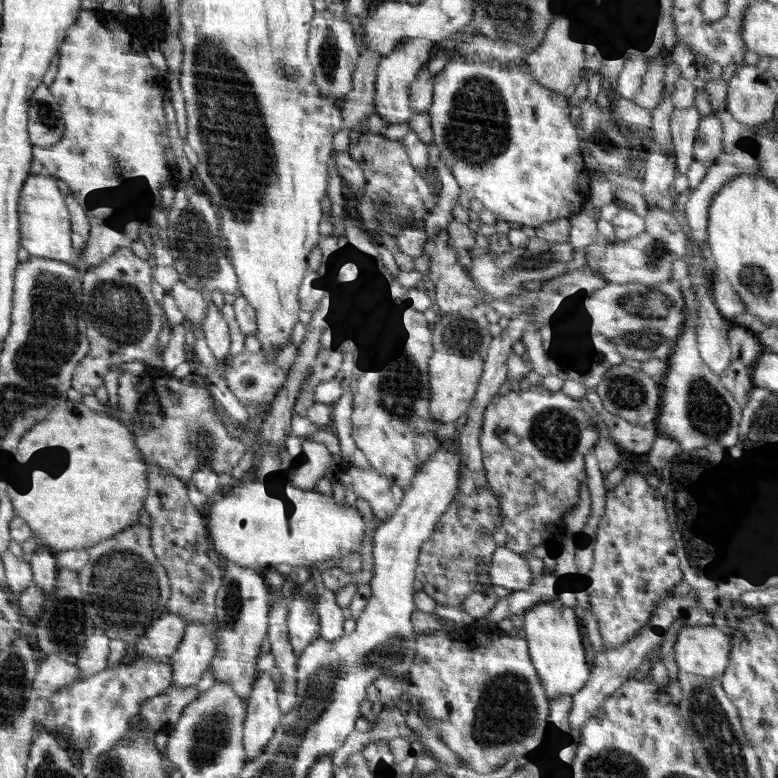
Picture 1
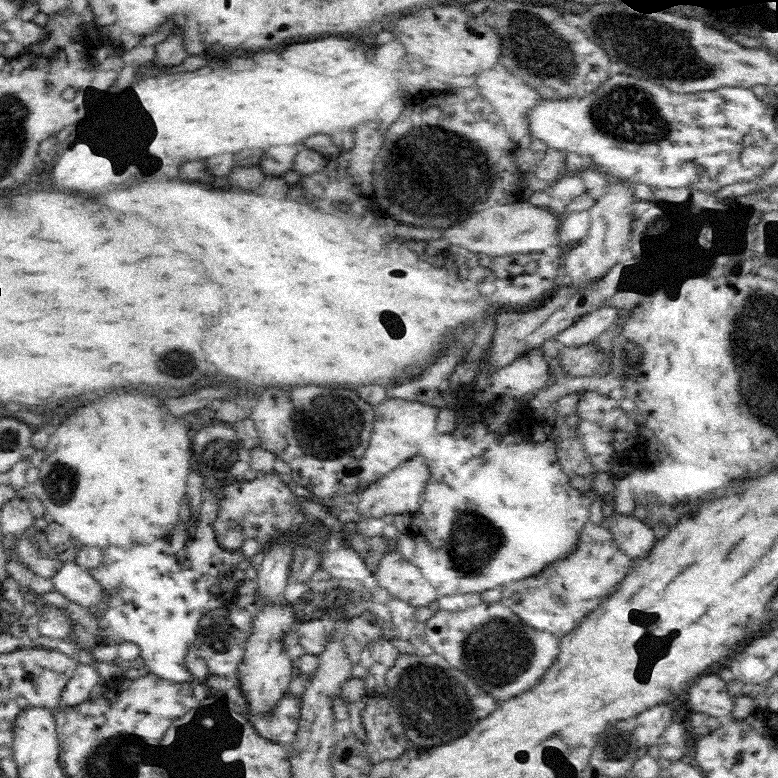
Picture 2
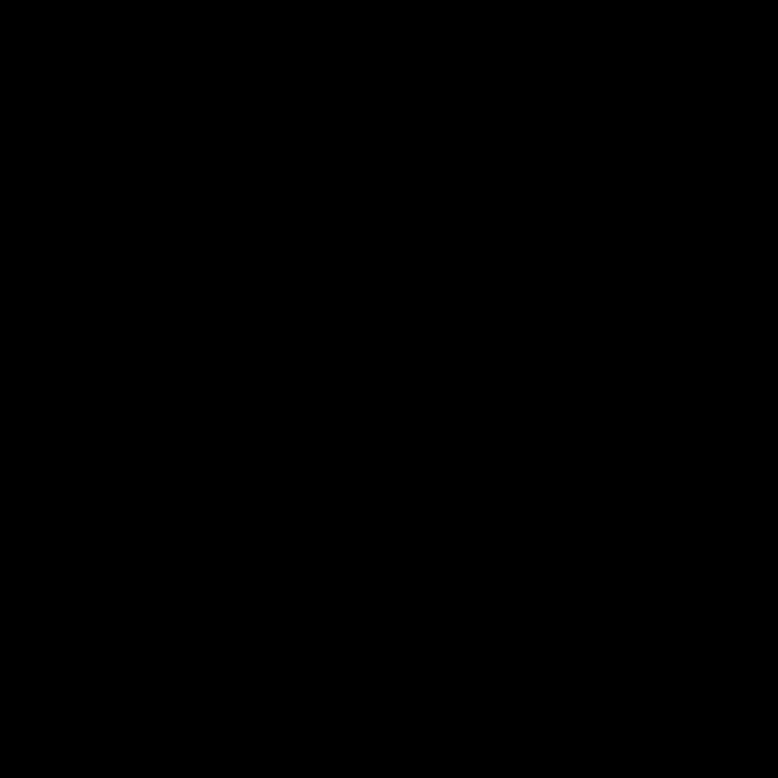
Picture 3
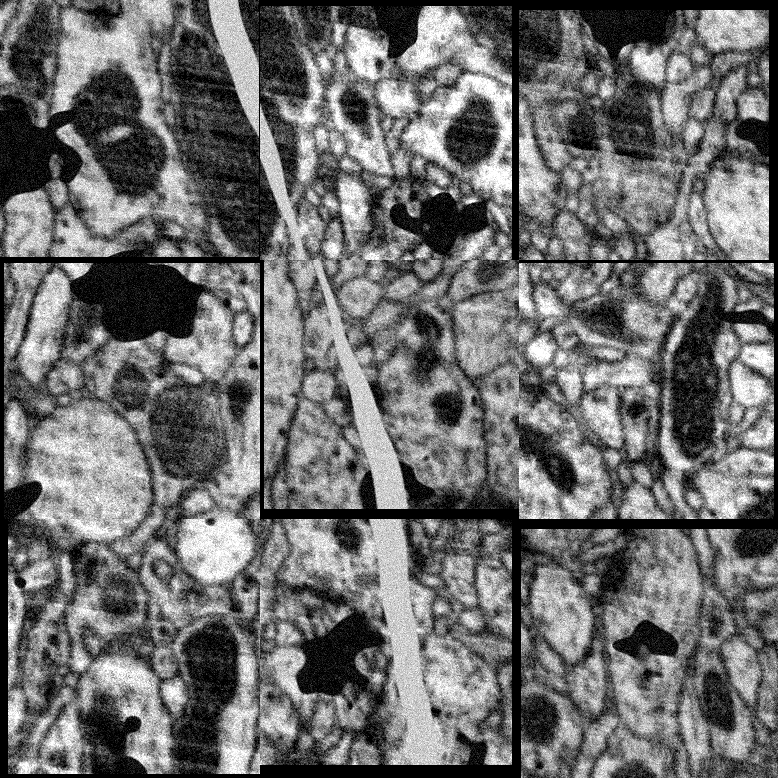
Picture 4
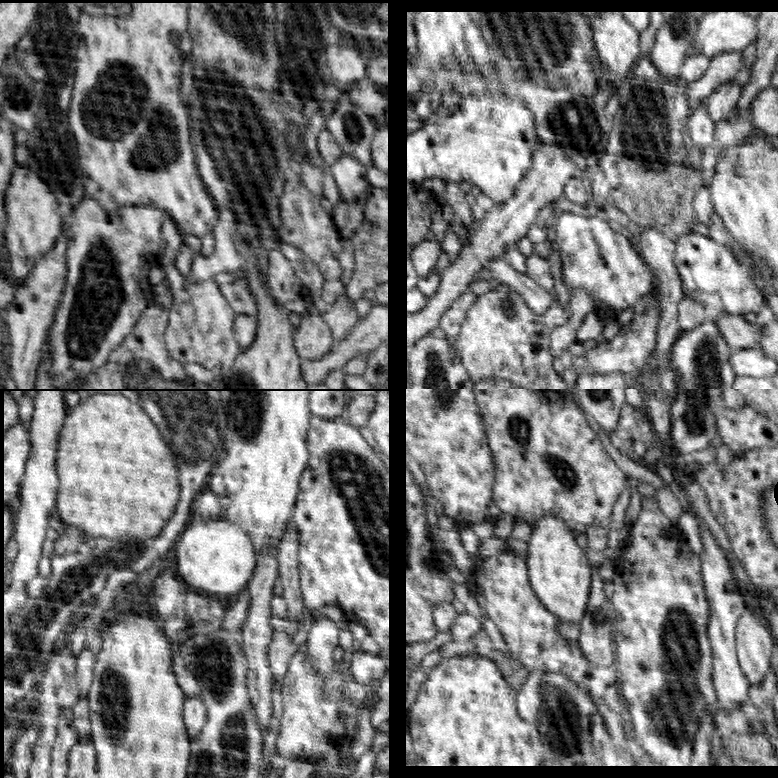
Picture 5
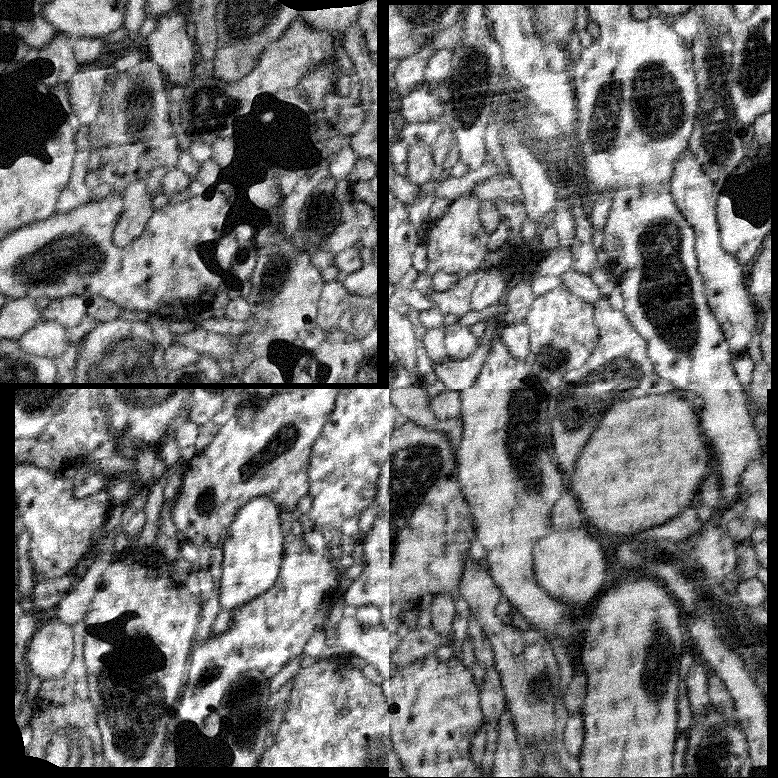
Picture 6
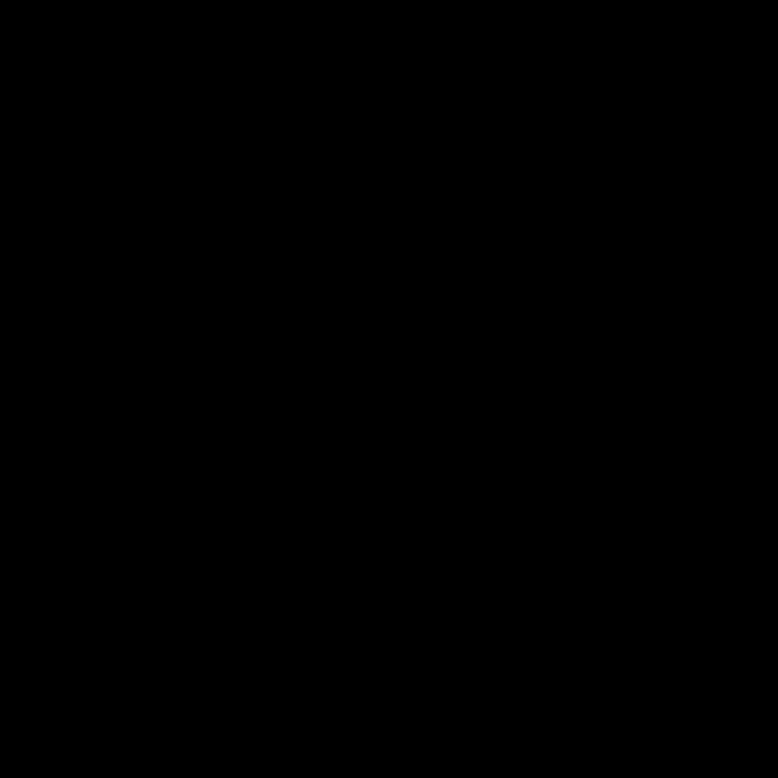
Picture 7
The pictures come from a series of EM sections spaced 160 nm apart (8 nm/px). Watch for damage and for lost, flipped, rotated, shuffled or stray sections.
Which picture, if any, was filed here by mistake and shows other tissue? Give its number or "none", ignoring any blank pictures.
2

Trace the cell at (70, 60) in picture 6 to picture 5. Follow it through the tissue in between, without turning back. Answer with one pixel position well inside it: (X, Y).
(722, 105)

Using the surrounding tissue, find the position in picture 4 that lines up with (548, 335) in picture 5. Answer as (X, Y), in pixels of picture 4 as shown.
(543, 323)

